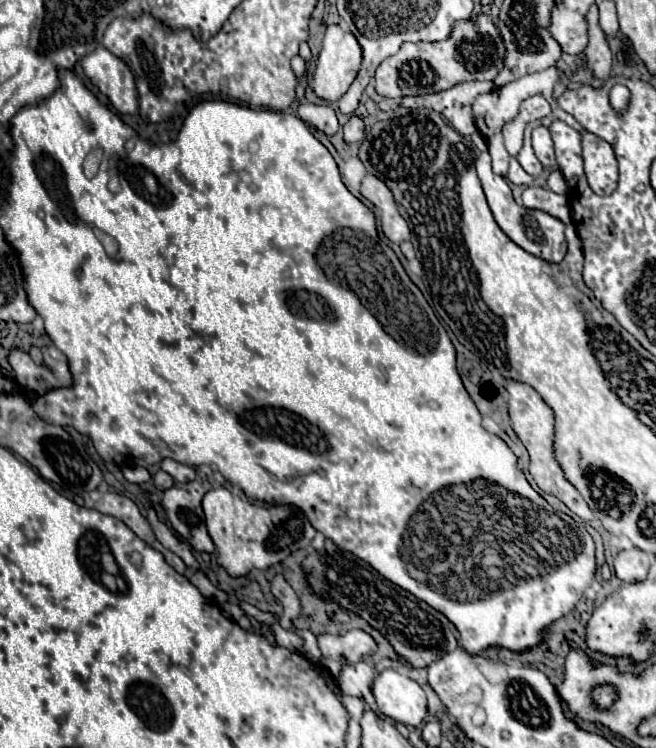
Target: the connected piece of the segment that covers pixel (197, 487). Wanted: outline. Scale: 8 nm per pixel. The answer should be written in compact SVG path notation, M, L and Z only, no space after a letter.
M194 479L190 483L176 483L174 487L166 489L162 497L162 505L174 533L182 541L188 541L198 553L214 553L216 549L208 535L200 505L208 491L210 483L206 479Z

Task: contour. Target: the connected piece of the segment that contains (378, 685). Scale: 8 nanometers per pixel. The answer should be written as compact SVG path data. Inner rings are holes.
M384 669L374 681L372 691L382 715L408 727L422 727L428 715L426 693L414 679L394 669Z

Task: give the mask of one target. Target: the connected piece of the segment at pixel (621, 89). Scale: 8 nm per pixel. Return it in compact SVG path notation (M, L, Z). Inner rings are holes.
M614 85L614 87L610 89L610 105L612 105L618 113L624 113L628 108L630 95L630 91L628 91L624 85Z

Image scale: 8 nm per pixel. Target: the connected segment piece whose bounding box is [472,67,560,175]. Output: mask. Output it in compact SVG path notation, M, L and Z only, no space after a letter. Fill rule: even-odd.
M550 67L550 69L544 69L544 71L540 71L540 73L532 73L532 75L526 75L526 77L522 77L522 79L516 79L516 81L512 81L512 83L500 87L500 89L494 89L494 91L490 91L490 93L486 93L486 95L478 95L478 97L474 99L474 105L472 105L472 107L474 107L474 115L480 115L480 117L478 117L480 121L478 121L476 127L478 127L478 131L484 135L486 143L488 143L488 151L490 151L490 157L492 157L492 169L494 169L494 173L506 175L508 165L510 165L510 155L508 155L508 151L506 151L506 147L504 147L504 143L502 143L502 135L500 135L502 125L504 125L506 121L514 119L514 115L518 113L520 101L524 101L524 99L528 99L528 97L532 97L532 95L536 95L536 93L544 93L544 89L546 89L546 95L550 97L550 91L548 91L548 89L554 89L558 77L560 77L558 69L556 69L556 67Z

